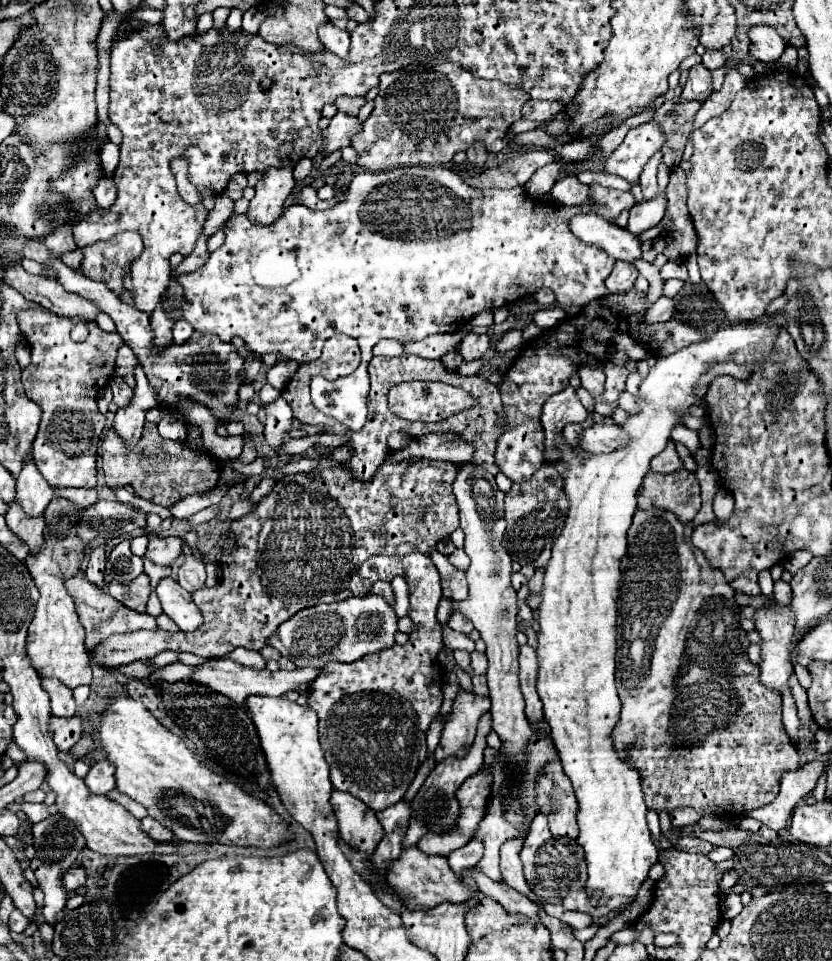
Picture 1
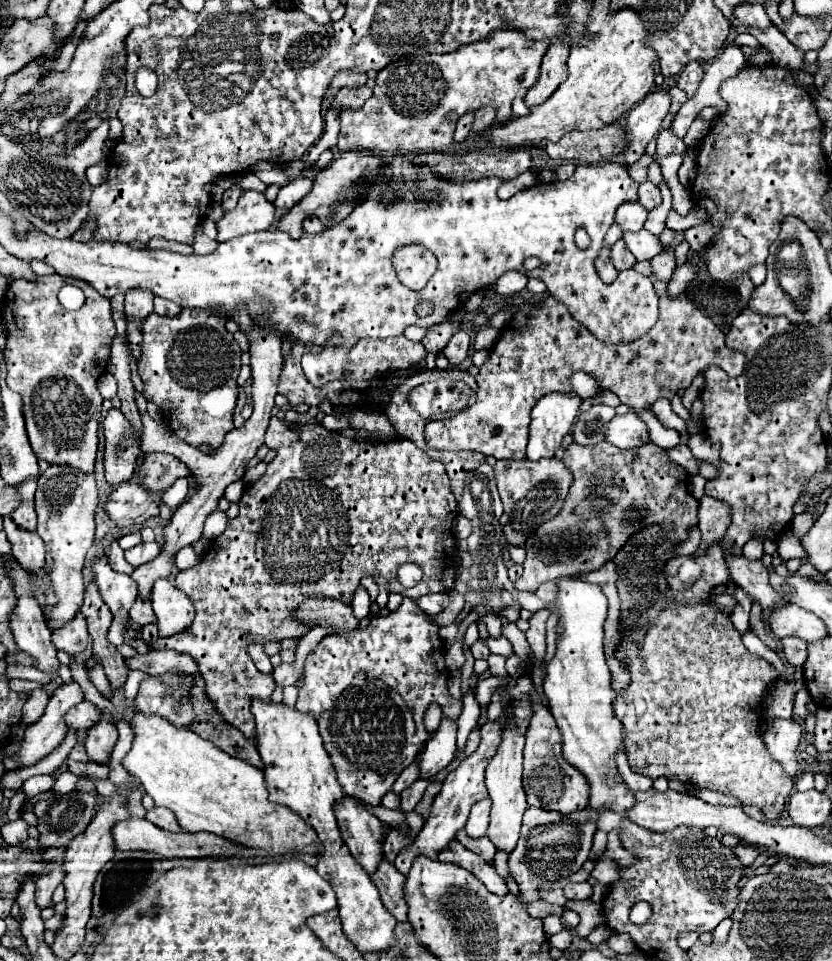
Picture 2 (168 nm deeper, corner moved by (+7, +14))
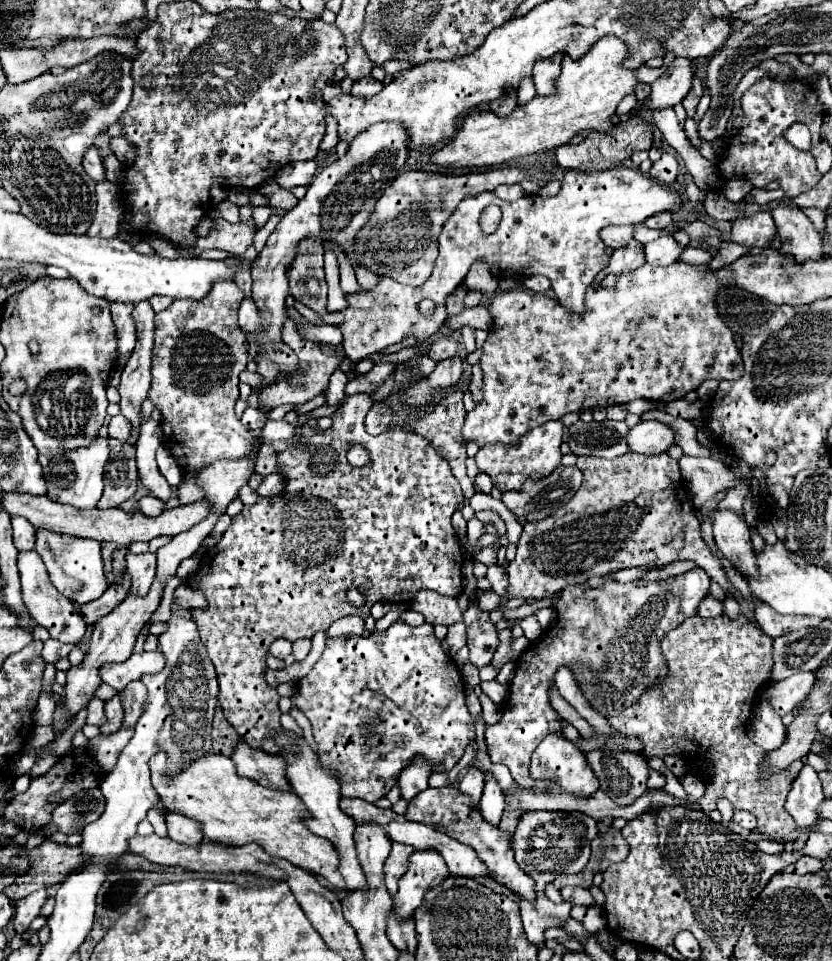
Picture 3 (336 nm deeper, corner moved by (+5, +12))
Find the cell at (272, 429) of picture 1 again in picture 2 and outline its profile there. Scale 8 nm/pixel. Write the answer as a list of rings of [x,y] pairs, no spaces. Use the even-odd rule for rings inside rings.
[[[271,416],[269,428],[267,428],[267,434],[265,434],[265,444],[269,448],[277,448],[277,456],[275,456],[273,462],[267,464],[267,472],[243,492],[241,502],[239,502],[237,518],[228,521],[225,531],[219,538],[215,538],[209,544],[207,554],[199,560],[197,566],[179,572],[177,578],[175,578],[175,586],[179,586],[183,592],[187,592],[191,596],[193,604],[195,604],[193,624],[187,630],[183,630],[179,634],[173,634],[171,638],[157,638],[155,642],[149,644],[149,648],[153,648],[153,650],[171,648],[171,650],[177,650],[177,652],[191,654],[195,658],[195,662],[199,664],[199,670],[203,674],[207,696],[215,702],[215,706],[223,714],[223,718],[227,722],[231,722],[235,728],[239,728],[251,742],[255,742],[255,720],[251,718],[251,712],[249,712],[251,698],[257,696],[257,698],[267,700],[275,690],[275,680],[273,680],[271,674],[257,672],[253,660],[247,654],[247,644],[249,642],[265,644],[269,640],[279,642],[283,638],[293,638],[293,636],[305,634],[309,628],[299,626],[291,618],[291,610],[295,610],[303,600],[315,598],[315,596],[331,596],[331,598],[341,598],[343,602],[351,602],[351,598],[355,594],[355,588],[357,588],[357,584],[363,576],[383,574],[389,580],[389,592],[399,592],[401,596],[409,596],[409,598],[419,598],[419,596],[433,594],[433,592],[447,592],[449,588],[453,588],[453,582],[455,582],[455,554],[457,554],[457,544],[453,544],[453,534],[451,534],[451,522],[453,522],[453,518],[457,518],[457,502],[455,502],[455,496],[451,494],[449,476],[445,472],[445,466],[437,460],[431,460],[423,450],[419,450],[415,446],[415,442],[403,440],[403,438],[395,438],[393,442],[379,444],[379,446],[375,446],[371,442],[357,442],[353,438],[339,436],[339,432],[323,428],[321,424],[317,424],[317,420],[313,420],[309,424],[303,424],[301,432],[293,432],[293,430],[287,428],[285,422],[281,422],[276,416]],[[407,562],[413,562],[423,570],[421,582],[413,588],[405,588],[397,580],[399,566],[407,564]]]

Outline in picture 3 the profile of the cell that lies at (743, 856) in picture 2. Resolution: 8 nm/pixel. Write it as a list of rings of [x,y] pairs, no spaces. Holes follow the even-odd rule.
[[[763,840],[763,842],[757,842],[759,850],[765,852],[765,854],[779,854],[785,850],[785,844],[783,842],[773,842],[773,840]]]

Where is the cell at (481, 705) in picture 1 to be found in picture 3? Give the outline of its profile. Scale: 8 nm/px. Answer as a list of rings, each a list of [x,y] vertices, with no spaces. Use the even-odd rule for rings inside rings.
[[[417,758],[411,766],[407,766],[401,776],[399,776],[399,790],[401,790],[401,798],[403,800],[411,800],[415,798],[419,792],[423,792],[427,788],[427,780],[431,776],[431,764],[427,764],[425,760]]]

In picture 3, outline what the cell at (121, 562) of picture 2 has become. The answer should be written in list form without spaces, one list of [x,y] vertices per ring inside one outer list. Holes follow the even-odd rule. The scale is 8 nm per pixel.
[[[125,574],[123,580],[121,580],[121,586],[111,586],[101,598],[97,598],[97,600],[81,606],[79,612],[83,614],[85,624],[93,626],[101,616],[107,616],[121,600],[125,600],[125,596],[129,594],[129,588],[131,588],[131,584],[129,584],[129,574]]]

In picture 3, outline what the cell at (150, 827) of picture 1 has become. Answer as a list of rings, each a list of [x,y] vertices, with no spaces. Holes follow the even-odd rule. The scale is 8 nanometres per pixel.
[[[167,814],[167,830],[169,830],[169,838],[187,846],[195,846],[203,842],[201,836],[201,824],[197,824],[197,820],[189,820],[187,816],[181,814]]]

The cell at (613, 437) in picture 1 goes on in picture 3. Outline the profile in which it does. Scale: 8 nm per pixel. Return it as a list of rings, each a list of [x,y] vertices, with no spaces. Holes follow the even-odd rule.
[[[649,420],[649,422],[639,422],[633,430],[629,430],[627,436],[631,452],[639,454],[661,454],[667,452],[671,446],[675,446],[675,430],[663,422]]]

